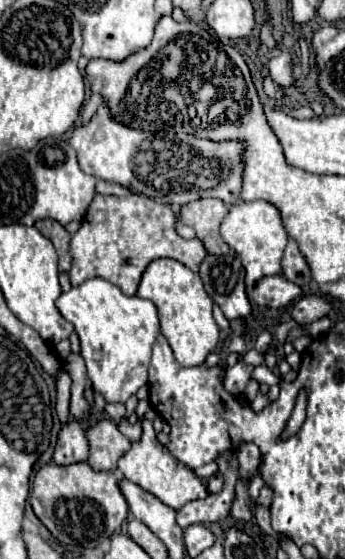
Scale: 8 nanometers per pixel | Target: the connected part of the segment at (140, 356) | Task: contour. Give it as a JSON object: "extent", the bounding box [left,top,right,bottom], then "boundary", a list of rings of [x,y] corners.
{"extent":[55,279,159,403],"boundary":[[[89,279],[71,291],[63,293],[55,301],[59,313],[75,327],[79,341],[81,341],[81,357],[87,365],[87,377],[93,385],[93,391],[105,397],[105,401],[111,403],[125,403],[133,393],[139,391],[139,387],[147,385],[147,367],[151,361],[151,347],[155,337],[159,335],[159,319],[157,319],[157,307],[149,299],[141,299],[137,295],[129,297],[117,285],[105,281],[105,279]]]}

